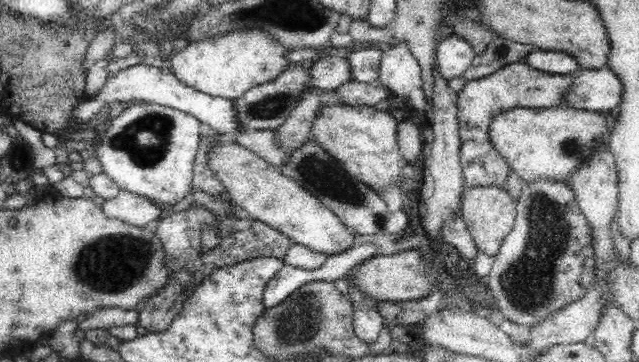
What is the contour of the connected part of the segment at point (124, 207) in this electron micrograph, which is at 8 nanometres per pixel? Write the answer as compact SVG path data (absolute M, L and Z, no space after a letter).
M120 190L116 198L105 200L102 211L109 219L118 219L136 227L152 227L154 218L162 209L148 198L136 196Z

